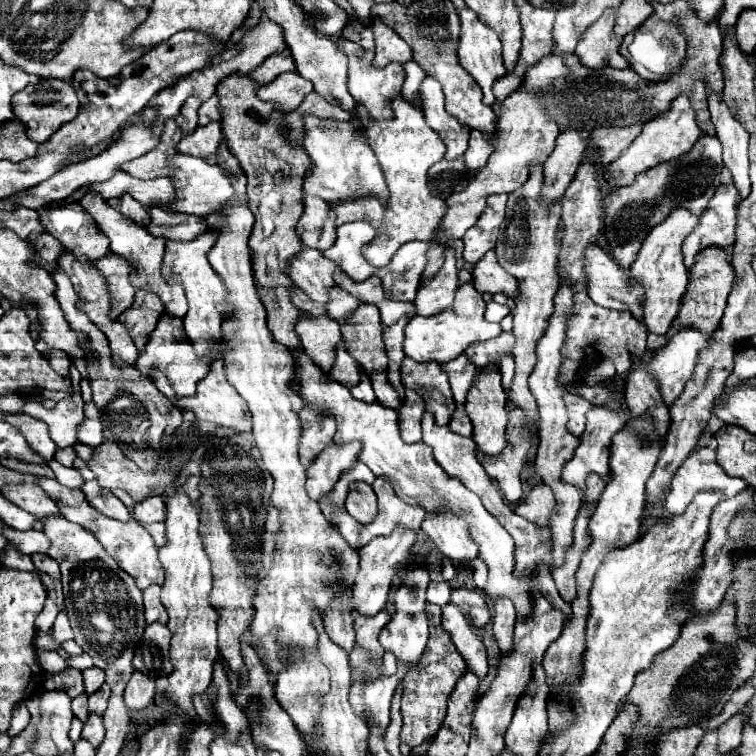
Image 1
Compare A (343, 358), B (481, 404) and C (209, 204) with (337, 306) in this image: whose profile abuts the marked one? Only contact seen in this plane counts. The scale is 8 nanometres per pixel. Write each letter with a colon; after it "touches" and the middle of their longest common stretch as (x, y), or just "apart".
A: apart
B: apart
C: apart

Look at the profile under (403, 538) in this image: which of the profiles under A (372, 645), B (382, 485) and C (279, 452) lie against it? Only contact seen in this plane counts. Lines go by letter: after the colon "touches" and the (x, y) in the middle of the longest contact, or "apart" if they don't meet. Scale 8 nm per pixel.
A: touches (369, 616)
B: touches (389, 534)
C: touches (357, 568)

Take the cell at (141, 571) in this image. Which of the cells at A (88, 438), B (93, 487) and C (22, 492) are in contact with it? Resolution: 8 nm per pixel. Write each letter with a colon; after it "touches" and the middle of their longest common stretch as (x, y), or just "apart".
A: apart
B: touches (101, 512)
C: touches (48, 496)

